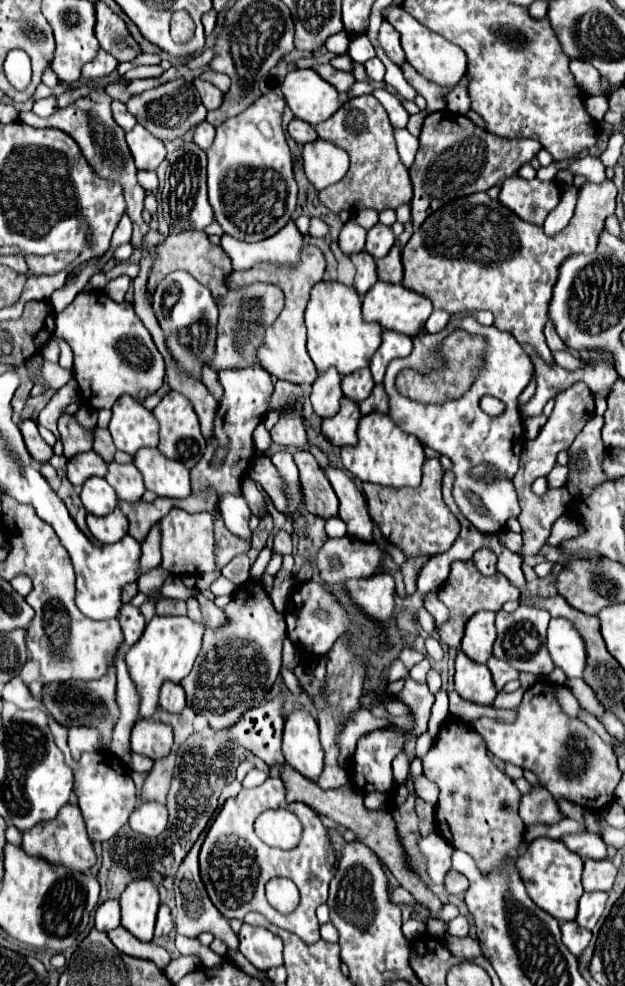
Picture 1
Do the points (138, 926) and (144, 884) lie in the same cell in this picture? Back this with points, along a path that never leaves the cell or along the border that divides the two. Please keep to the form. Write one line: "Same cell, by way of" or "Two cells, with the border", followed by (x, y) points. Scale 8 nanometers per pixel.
Same cell, by way of (146, 899)

